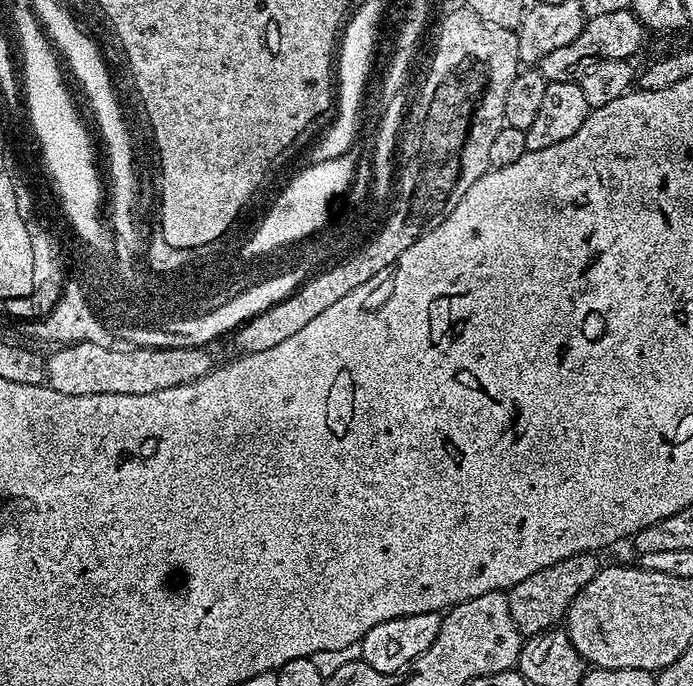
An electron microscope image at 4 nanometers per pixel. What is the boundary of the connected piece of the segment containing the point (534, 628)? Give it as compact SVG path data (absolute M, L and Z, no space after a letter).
M579 552L570 558L562 558L562 562L554 562L554 566L546 566L546 570L538 570L538 574L530 574L530 578L507 589L510 618L514 618L514 626L518 626L521 637L539 636L549 628L557 627L567 617L568 607L576 595L600 571L600 558L595 552Z

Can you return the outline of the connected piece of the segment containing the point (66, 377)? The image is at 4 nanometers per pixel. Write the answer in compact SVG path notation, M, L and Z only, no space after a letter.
M78 340L57 349L57 352L47 353L46 356L46 383L49 388L58 390L58 394L152 394L154 390L166 390L170 386L194 382L214 367L207 347L114 350L98 346L94 340Z

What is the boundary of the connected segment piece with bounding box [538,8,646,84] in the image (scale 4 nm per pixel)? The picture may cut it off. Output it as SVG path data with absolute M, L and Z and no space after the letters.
M628 8L614 10L614 14L589 16L584 21L582 34L578 34L578 38L574 38L574 42L570 42L570 46L561 46L560 49L554 50L551 54L546 54L546 58L540 60L538 67L542 74L542 78L546 78L549 84L553 84L554 82L566 82L573 74L583 72L584 69L589 68L596 60L631 61L633 59L632 55L643 46L644 36L646 37L646 29L643 22Z

